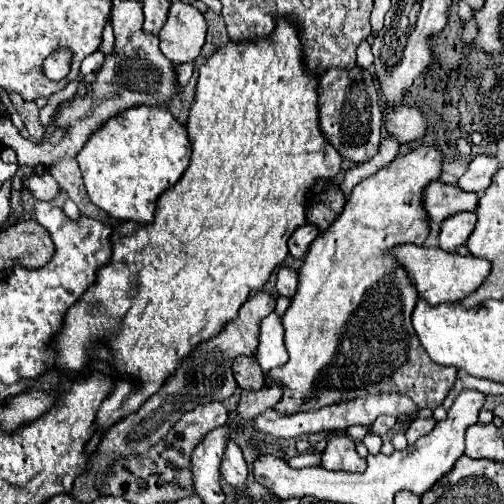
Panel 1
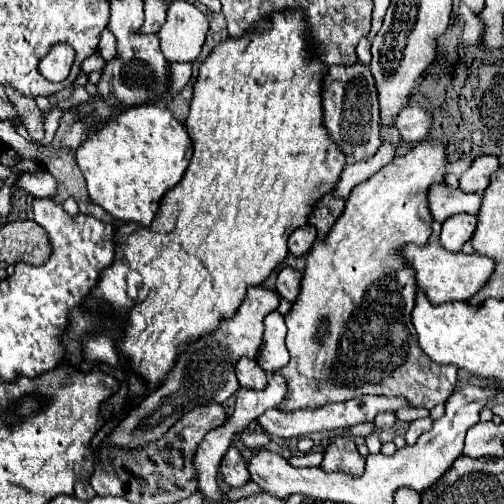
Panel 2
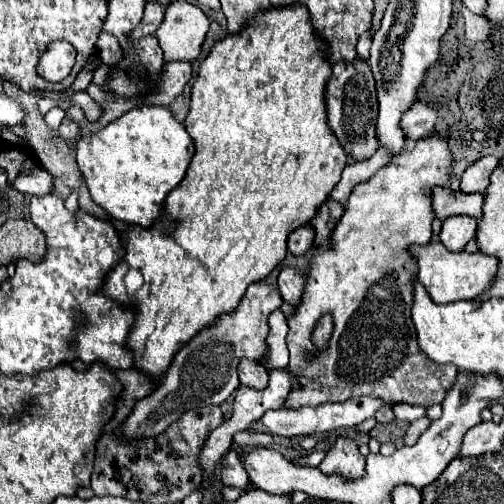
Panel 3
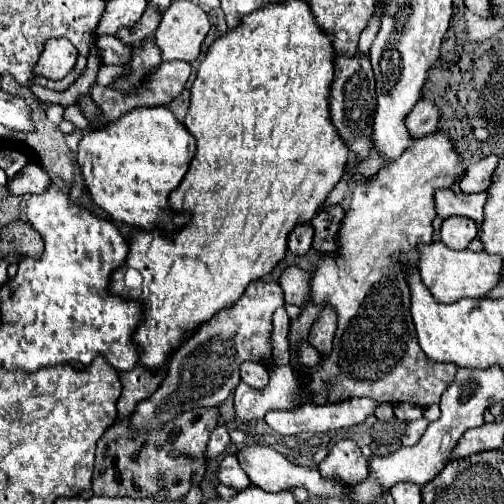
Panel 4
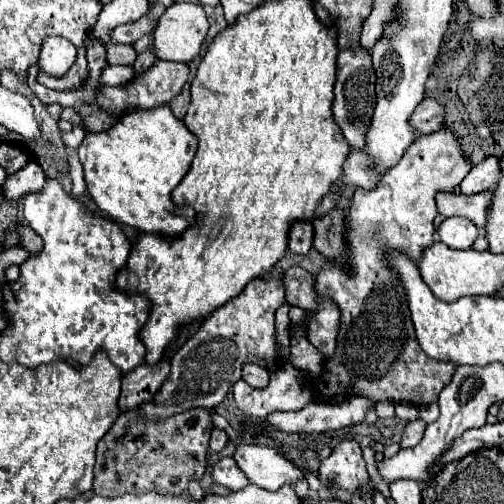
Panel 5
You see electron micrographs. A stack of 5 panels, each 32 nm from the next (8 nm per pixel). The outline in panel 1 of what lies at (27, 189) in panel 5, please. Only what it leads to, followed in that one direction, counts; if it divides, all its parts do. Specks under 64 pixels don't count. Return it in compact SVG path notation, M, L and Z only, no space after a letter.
M50 172L30 176L24 186L34 194L36 200L48 200L48 202L52 202L58 196L58 192L60 192L58 182L52 178Z

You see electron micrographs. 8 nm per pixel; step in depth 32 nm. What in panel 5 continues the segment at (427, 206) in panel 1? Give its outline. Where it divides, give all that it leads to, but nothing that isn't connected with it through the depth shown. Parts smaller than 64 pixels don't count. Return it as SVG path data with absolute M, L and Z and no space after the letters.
M492 190L480 192L480 194L454 194L454 192L440 192L436 194L436 204L438 204L438 214L444 218L450 216L464 216L472 220L478 230L484 230L484 220L486 220L486 206L490 200Z

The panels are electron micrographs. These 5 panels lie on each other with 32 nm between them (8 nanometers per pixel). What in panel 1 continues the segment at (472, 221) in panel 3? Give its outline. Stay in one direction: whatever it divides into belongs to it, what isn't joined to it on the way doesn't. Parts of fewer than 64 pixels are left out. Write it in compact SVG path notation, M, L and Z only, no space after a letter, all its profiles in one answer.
M460 212L448 216L440 224L440 248L454 252L468 240L468 236L474 230L474 224L476 224L476 212Z

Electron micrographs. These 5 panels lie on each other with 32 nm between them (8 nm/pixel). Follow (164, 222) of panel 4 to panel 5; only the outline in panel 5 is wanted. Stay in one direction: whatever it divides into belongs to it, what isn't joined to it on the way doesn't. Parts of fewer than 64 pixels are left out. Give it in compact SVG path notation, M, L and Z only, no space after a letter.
M156 106L150 110L136 108L104 132L86 132L78 156L88 194L100 210L142 232L176 236L194 224L192 207L176 206L170 194L188 172L196 146L196 136L172 114L170 106Z

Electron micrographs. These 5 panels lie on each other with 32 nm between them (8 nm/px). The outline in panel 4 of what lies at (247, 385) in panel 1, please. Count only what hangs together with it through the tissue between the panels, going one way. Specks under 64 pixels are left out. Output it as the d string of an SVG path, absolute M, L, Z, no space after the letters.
M242 362L240 378L242 378L244 384L260 390L268 384L268 368L258 364L258 362Z

